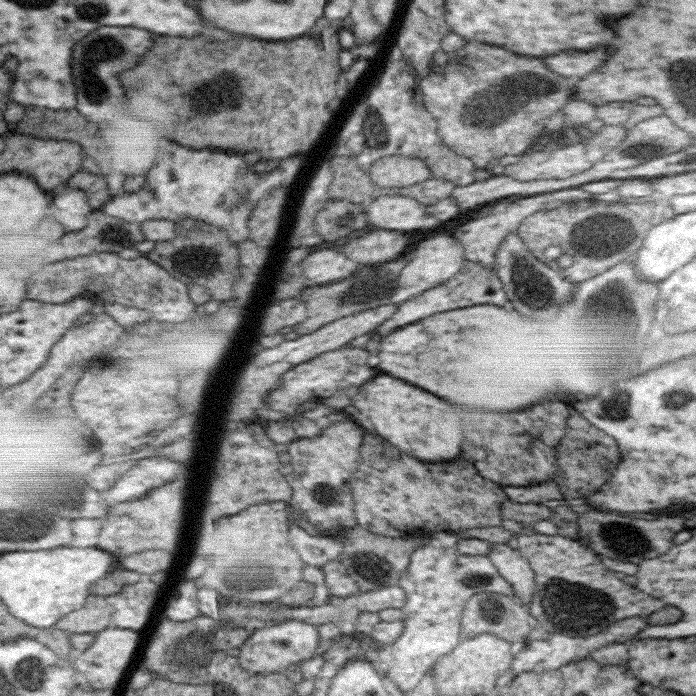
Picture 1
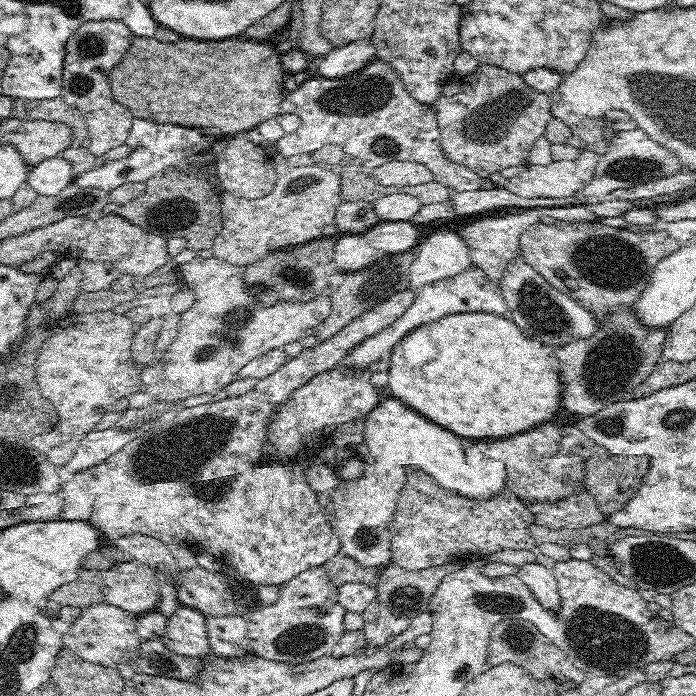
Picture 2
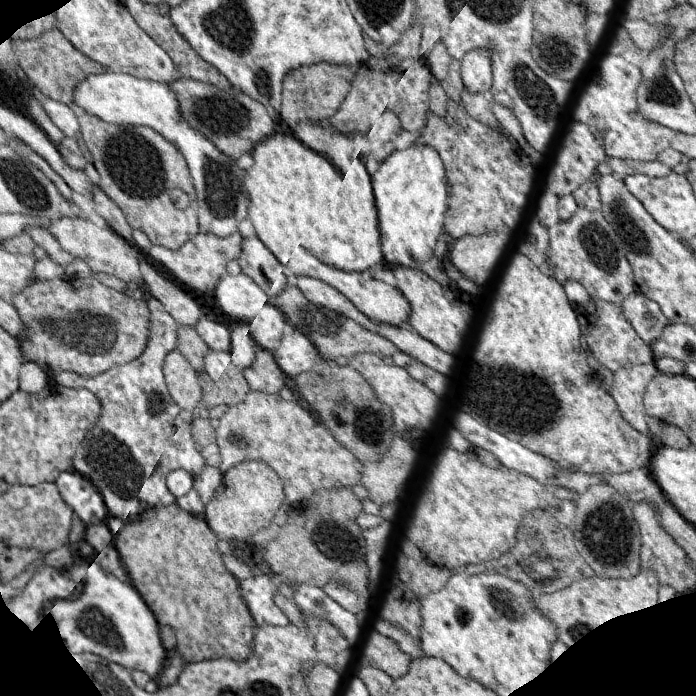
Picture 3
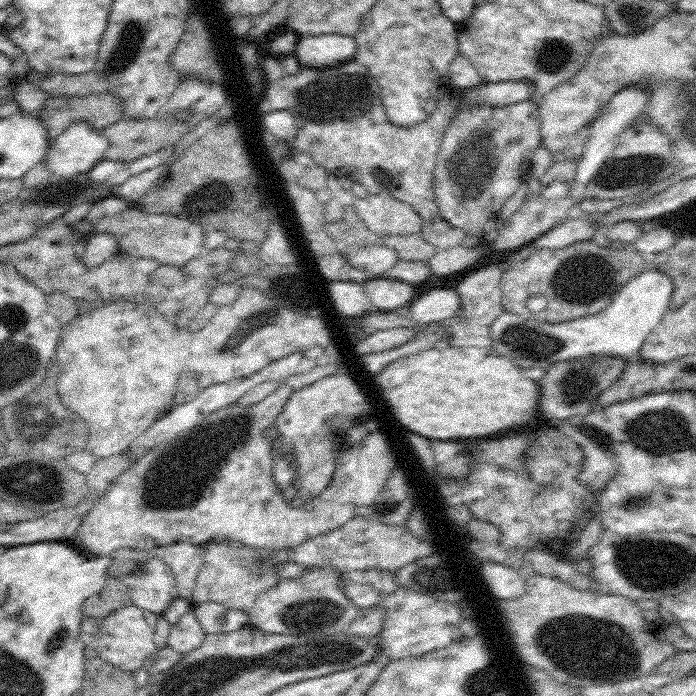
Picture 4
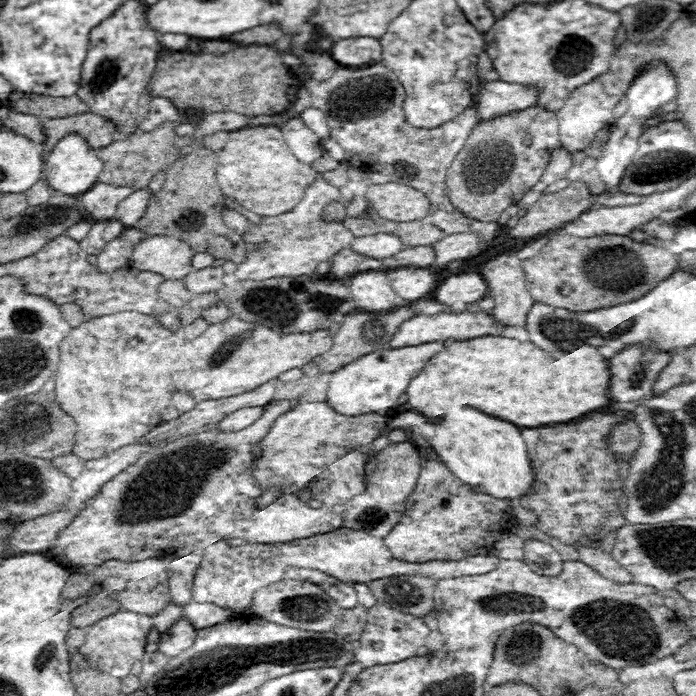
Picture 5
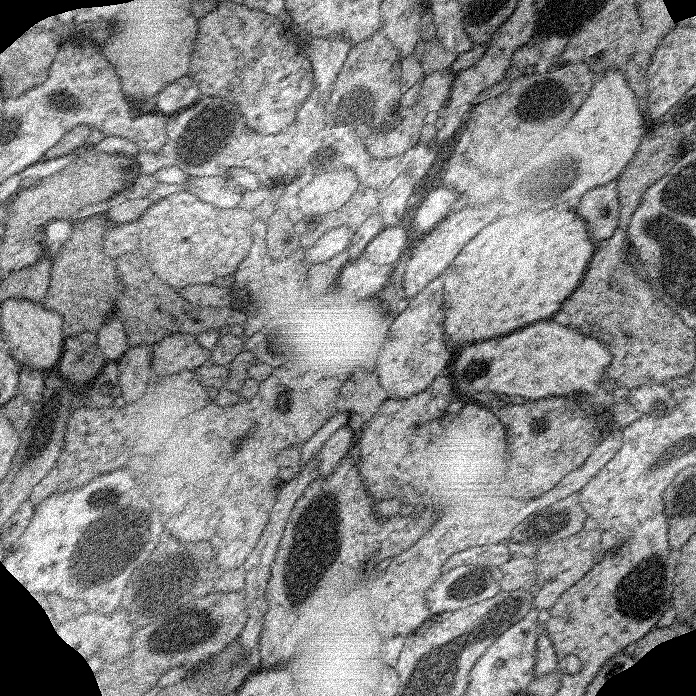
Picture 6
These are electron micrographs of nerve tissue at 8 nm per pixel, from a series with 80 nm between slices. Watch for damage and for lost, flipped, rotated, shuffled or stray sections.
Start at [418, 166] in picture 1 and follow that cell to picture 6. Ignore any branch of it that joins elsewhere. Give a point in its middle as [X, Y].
[322, 193]

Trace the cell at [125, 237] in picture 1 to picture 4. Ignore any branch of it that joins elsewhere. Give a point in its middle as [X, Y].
[30, 210]

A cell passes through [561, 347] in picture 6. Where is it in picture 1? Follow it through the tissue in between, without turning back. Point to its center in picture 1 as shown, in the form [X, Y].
[415, 422]

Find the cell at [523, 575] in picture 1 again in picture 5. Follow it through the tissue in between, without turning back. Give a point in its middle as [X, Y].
[544, 560]

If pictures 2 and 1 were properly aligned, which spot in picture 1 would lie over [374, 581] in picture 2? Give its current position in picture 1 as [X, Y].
[336, 537]

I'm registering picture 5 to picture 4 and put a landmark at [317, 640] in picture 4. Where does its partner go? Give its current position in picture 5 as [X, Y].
[308, 634]

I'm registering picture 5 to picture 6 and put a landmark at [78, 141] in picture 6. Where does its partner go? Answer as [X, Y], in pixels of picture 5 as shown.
[262, 42]

